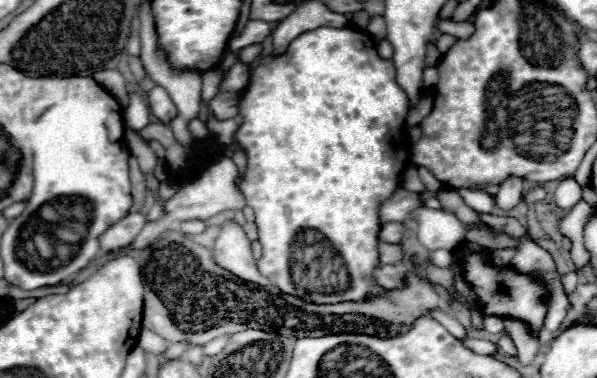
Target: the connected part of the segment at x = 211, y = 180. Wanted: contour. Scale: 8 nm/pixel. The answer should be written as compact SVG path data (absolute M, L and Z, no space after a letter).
M218 157L214 159L208 169L202 171L202 175L198 179L192 179L188 181L184 187L178 189L178 193L166 201L164 205L164 213L160 219L156 221L148 221L144 225L144 229L140 231L140 235L124 249L118 249L118 251L128 251L128 249L144 249L144 247L150 247L164 231L170 229L172 223L182 223L182 221L194 221L194 219L200 219L200 221L206 221L226 209L242 209L244 207L244 197L240 195L240 189L236 187L234 179L238 175L238 169L236 165L232 163L232 159L228 157Z

